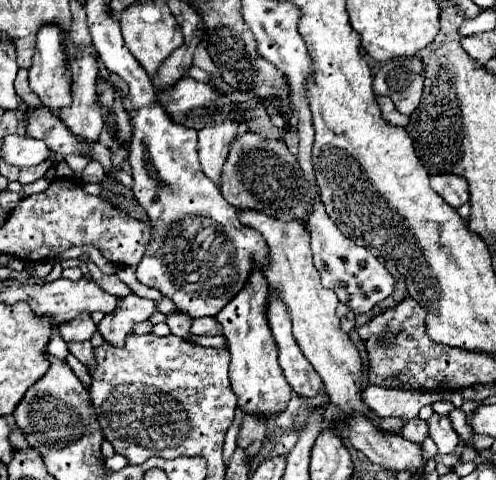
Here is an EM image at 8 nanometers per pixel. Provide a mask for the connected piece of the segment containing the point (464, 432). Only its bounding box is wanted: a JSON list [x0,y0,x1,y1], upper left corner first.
[448,408,474,446]

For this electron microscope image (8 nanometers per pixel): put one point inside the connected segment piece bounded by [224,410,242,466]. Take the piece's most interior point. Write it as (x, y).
(230, 445)

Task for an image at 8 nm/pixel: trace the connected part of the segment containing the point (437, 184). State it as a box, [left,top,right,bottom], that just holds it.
[430,174,470,208]

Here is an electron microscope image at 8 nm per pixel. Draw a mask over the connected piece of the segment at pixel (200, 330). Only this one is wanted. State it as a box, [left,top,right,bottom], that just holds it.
[190,318,220,336]

